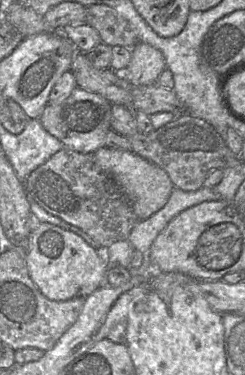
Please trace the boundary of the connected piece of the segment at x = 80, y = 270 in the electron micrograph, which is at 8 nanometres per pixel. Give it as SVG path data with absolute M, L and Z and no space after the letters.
M40 223L31 230L26 248L30 278L38 290L52 301L88 297L106 282L107 264L83 238L50 223Z

